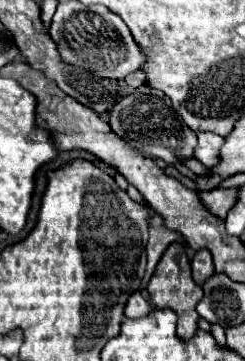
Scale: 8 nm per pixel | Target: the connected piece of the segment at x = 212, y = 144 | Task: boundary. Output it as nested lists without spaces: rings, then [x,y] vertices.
[[[199,133],[197,135],[197,147],[195,147],[195,159],[199,159],[205,167],[215,167],[219,165],[221,157],[219,157],[219,149],[225,143],[225,137],[217,135],[217,133]]]

